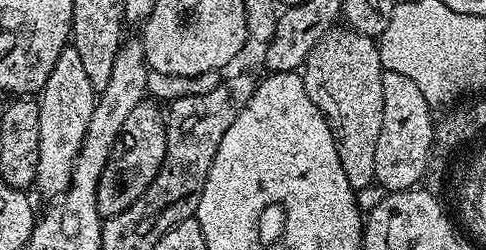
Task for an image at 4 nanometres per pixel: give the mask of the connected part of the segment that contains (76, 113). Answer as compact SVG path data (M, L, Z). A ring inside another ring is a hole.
M71 47L64 49L55 61L55 71L47 75L47 83L39 94L39 171L35 189L49 197L48 199L60 198L71 183L73 164L79 155L79 147L83 147L83 137L87 135L87 125L91 123L91 111L95 111L98 96L87 79L83 59L79 59L79 51Z

